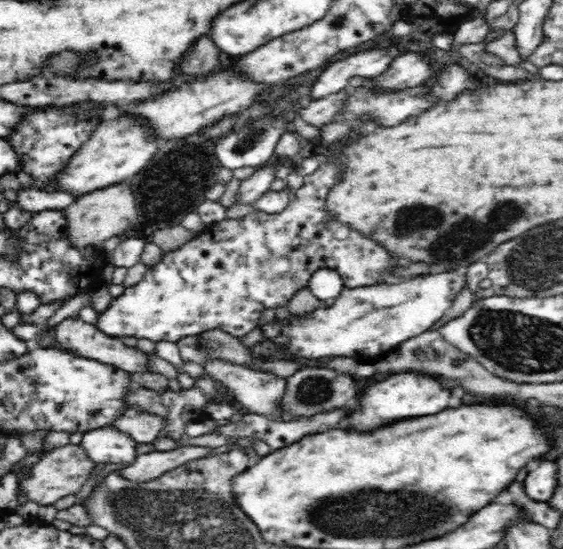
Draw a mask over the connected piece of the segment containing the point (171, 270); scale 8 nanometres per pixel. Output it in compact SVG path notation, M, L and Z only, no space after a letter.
M319 167L315 172L304 175L303 185L299 187L299 189L290 192L289 205L287 205L281 213L270 215L264 211L253 210L247 217L243 217L243 219L225 219L215 224L205 225L195 239L191 239L191 241L188 241L179 249L166 252L162 257L162 261L158 261L155 265L148 267L141 281L131 287L124 288L124 292L120 296L113 298L111 305L103 313L98 315L96 323L97 329L106 333L106 335L116 338L136 337L137 339L150 339L155 343L160 341L177 343L184 337L199 335L199 333L209 331L209 329L213 328L222 329L239 338L245 337L251 333L253 329L261 325L260 319L266 309L274 309L274 311L278 311L278 313L287 311L287 305L291 299L293 299L293 296L303 288L308 288L310 275L318 269L332 269L333 271L339 272L339 275L343 278L343 287L347 289L385 283L385 279L391 270L401 265L404 266L407 263L399 263L399 261L389 259L389 253L385 253L385 249L381 249L381 245L377 245L377 241L365 241L365 237L361 237L361 233L353 233L353 228L349 228L348 225L343 224L343 222L339 222L335 220L335 218L330 217L328 209L325 208L325 193L329 191L329 181L333 181L333 169L321 169L321 167Z

